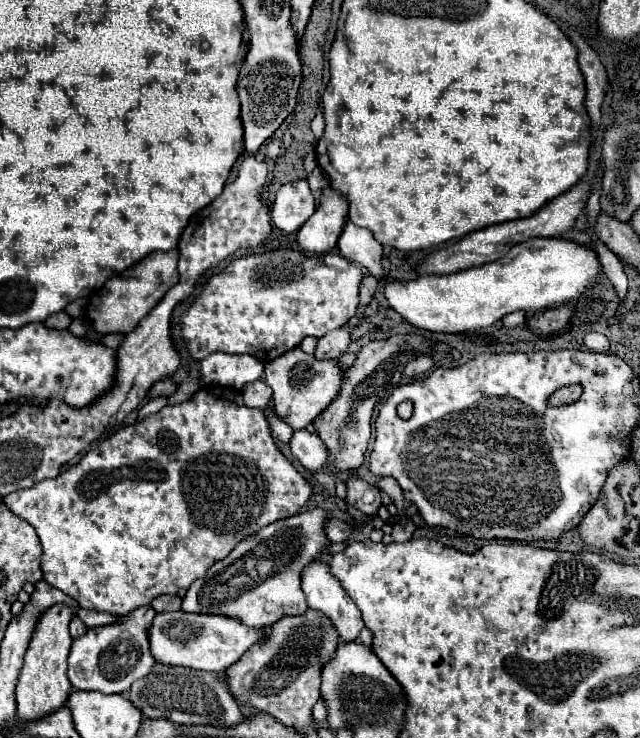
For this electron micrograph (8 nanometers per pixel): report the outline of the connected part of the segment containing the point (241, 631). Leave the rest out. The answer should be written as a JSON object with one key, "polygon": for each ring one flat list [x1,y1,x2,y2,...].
{"polygon":[[162,612,154,616,150,626,150,654,160,664,186,666,206,672,224,672,228,666,240,660,240,656,262,640,262,630,248,628,234,618,226,616,202,616,186,612]]}

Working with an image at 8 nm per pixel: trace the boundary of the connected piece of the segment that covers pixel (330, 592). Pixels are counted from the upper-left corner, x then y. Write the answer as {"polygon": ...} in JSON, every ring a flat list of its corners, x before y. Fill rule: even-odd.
{"polygon":[[318,558,314,560,310,566,306,566,302,570,302,592,306,596,306,602,310,608,314,610,320,610,324,612,332,624,336,626,336,630,340,632,340,638,344,642,354,642,360,634,360,630,364,628,364,622,362,622,362,614,358,610,358,606,354,604,352,598,348,598,346,590,342,588,342,584,338,582,338,578,334,578,334,574,330,574,330,564,328,560,324,558]]}

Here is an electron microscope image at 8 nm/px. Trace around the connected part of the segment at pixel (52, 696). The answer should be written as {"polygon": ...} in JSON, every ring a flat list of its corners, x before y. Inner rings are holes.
{"polygon":[[54,604,42,612,36,622,36,630,30,638,30,646,26,650,26,658,22,662,22,674,16,682,16,704,22,720,42,718,62,708,72,690,66,676,66,658,72,646,72,638,68,634,68,624,74,618,74,612,66,604]]}

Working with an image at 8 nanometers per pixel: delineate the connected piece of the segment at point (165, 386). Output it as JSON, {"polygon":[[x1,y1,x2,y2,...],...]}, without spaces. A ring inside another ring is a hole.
{"polygon":[[166,378,166,380,158,382,158,384,154,386,154,390,150,390,148,398,156,398,156,396,162,396,162,394,170,396,170,394,174,394,174,390,176,390,176,384,172,382,172,378]]}

